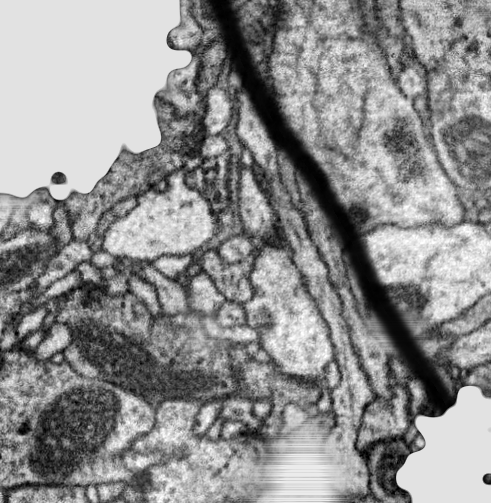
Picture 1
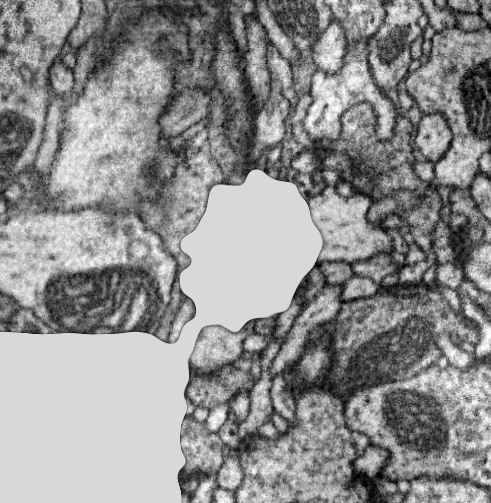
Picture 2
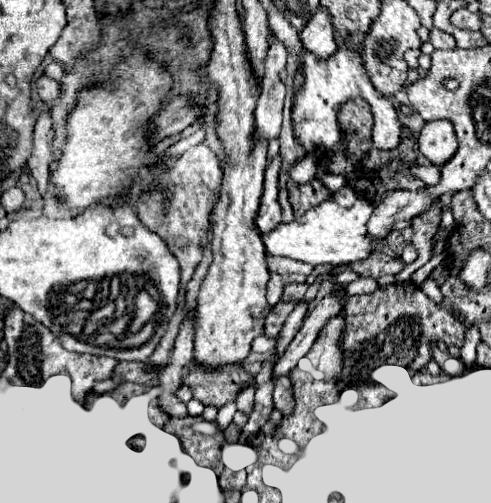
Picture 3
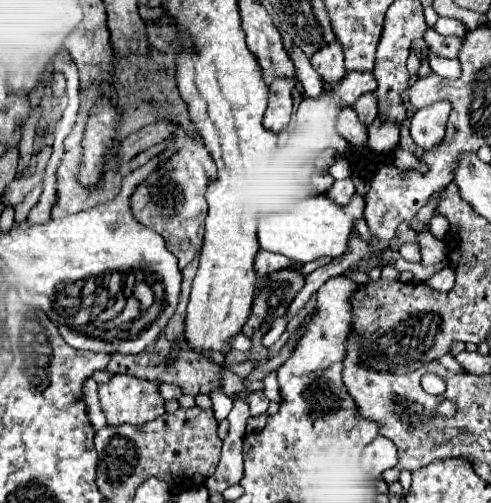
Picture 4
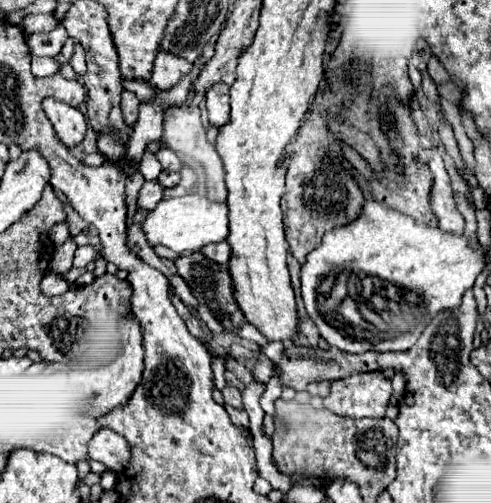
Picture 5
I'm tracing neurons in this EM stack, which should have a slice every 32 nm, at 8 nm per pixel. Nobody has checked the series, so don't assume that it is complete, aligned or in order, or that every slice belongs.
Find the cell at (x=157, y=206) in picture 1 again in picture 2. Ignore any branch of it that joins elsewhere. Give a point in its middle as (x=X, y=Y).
(x=330, y=228)

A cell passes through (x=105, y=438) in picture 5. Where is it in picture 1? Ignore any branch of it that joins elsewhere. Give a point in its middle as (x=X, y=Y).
(x=138, y=463)

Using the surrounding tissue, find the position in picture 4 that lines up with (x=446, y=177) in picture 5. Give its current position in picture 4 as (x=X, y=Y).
(x=46, y=173)

